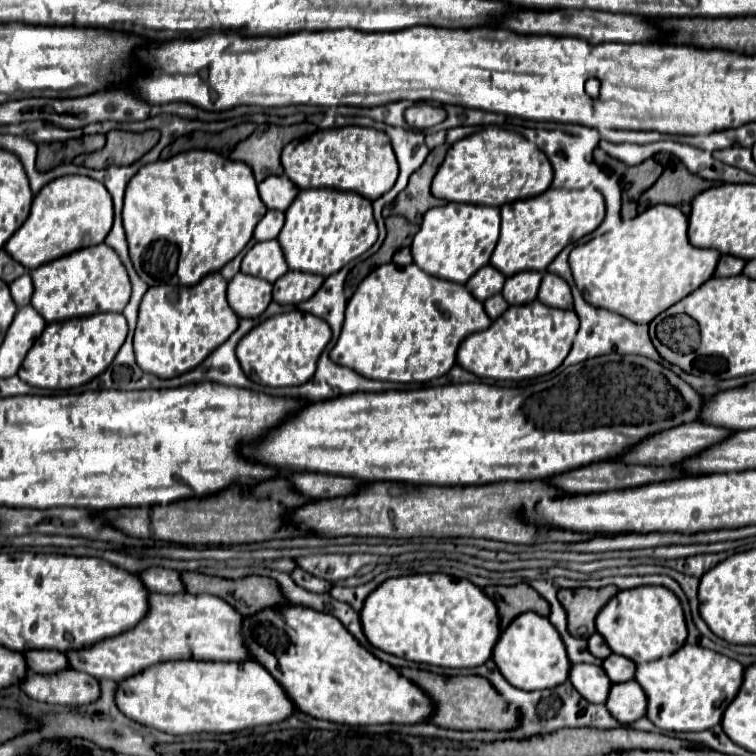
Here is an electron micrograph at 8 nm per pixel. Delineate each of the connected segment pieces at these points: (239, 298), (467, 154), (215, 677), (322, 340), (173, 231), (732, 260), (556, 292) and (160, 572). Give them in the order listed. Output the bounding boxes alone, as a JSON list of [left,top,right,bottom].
[[227,272,271,318],[431,128,551,206],[115,660,295,736],[237,310,331,386],[123,150,267,286],[715,256,745,276],[537,272,573,310],[139,566,185,594]]

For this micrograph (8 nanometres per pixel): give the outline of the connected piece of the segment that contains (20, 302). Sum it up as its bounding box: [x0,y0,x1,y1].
[9,272,33,308]

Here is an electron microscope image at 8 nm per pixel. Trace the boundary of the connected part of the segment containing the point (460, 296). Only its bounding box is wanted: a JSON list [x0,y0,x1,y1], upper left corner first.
[329,262,491,382]

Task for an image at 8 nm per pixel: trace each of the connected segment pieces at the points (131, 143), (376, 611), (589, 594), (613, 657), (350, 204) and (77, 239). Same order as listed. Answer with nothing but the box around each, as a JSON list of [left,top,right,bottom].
[[85,130,159,168],[359,574,499,668],[557,586,617,638],[603,654,635,682],[277,188,377,276],[5,176,113,270]]

